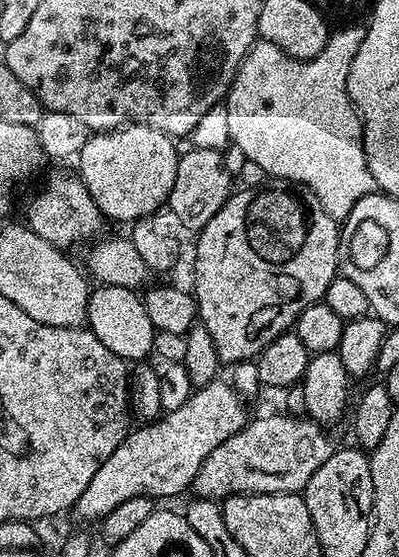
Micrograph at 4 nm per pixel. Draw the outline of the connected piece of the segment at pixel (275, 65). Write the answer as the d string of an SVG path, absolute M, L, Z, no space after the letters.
M361 22L351 23L348 27L343 27L340 31L332 30L327 36L327 44L325 49L321 49L321 53L317 53L317 57L312 59L292 59L286 55L277 45L256 41L249 49L249 53L243 58L243 63L239 66L239 72L235 75L235 80L231 83L231 89L227 93L225 106L229 113L229 133L231 134L231 142L241 146L242 152L245 153L247 159L257 161L257 165L261 165L261 169L265 169L268 177L277 179L286 179L289 183L299 183L303 187L310 189L317 197L317 201L321 205L321 209L325 209L325 213L329 213L329 217L333 217L337 221L347 218L348 213L353 209L353 205L357 205L357 201L361 201L361 197L372 194L376 190L375 178L373 173L369 171L367 158L363 152L362 138L363 128L361 126L361 116L351 101L351 95L347 91L347 78L349 77L349 69L353 57L357 53L357 49L361 49L361 41L365 41L366 26Z

